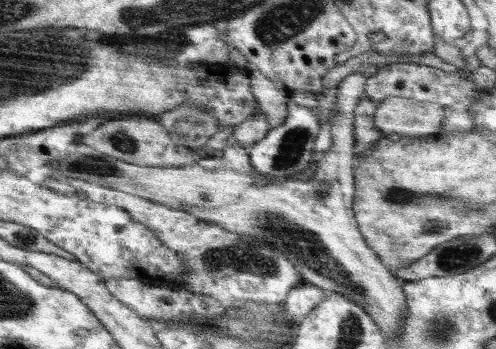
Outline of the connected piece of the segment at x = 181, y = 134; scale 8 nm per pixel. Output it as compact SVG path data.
M198 106L180 108L172 114L166 112L160 114L159 118L160 124L170 133L172 141L193 150L206 145L210 136L220 130L218 120Z

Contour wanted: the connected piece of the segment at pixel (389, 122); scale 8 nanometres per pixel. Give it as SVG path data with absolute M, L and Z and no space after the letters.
M390 97L382 100L377 105L377 110L374 112L374 125L384 133L396 133L402 137L421 137L428 134L440 133L442 130L442 122L444 118L453 112L453 110L443 104L435 102L420 101L404 97Z

